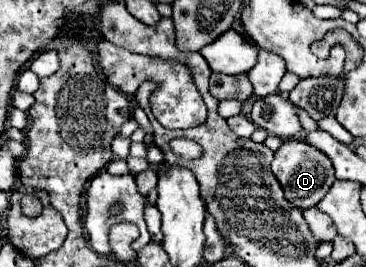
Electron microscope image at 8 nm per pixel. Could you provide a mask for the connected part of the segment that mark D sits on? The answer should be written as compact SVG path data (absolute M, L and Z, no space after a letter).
M285 140L281 144L281 148L275 152L275 158L271 162L271 170L277 176L277 180L281 182L285 198L293 206L303 208L303 210L317 206L317 202L327 194L327 190L331 188L331 184L335 180L333 164L327 158L327 154L323 154L315 146L309 146L305 140Z

